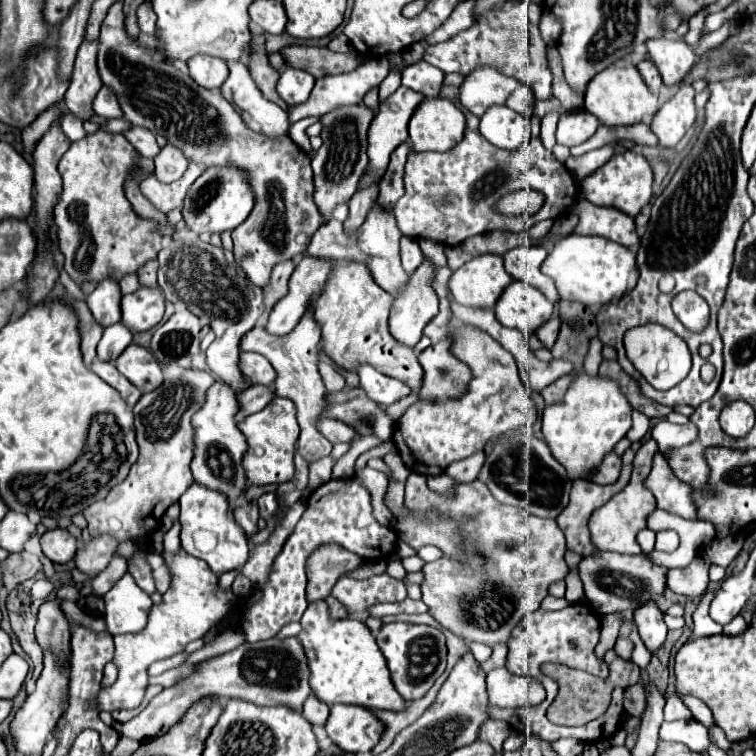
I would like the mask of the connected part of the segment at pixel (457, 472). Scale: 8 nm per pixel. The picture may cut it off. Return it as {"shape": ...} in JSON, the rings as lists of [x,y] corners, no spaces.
{"shape":[[[474,453],[474,457],[466,457],[466,459],[450,465],[450,469],[446,469],[446,473],[450,477],[454,477],[458,483],[470,483],[470,481],[478,479],[482,463],[484,463],[484,453]]]}

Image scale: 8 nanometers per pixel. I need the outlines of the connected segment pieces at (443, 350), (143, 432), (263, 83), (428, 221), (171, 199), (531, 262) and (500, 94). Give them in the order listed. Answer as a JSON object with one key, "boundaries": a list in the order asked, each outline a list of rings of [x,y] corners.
{"boundaries":[[[[450,339],[430,345],[420,353],[420,365],[424,369],[422,387],[418,399],[422,401],[444,401],[466,393],[470,383],[470,367],[458,361],[450,353]]],[[[186,369],[184,371],[184,377],[180,377],[178,381],[164,381],[158,389],[154,389],[150,393],[144,393],[140,397],[140,401],[136,403],[136,407],[134,407],[136,441],[138,441],[138,447],[140,447],[138,463],[132,465],[128,477],[122,483],[118,483],[116,487],[110,489],[110,493],[108,493],[106,499],[96,501],[94,505],[90,505],[84,511],[84,517],[88,521],[88,531],[90,531],[92,537],[102,535],[102,533],[108,533],[108,535],[114,535],[120,543],[126,540],[136,540],[140,544],[136,553],[130,559],[128,573],[136,579],[136,585],[142,591],[146,591],[148,595],[152,595],[156,591],[154,579],[152,579],[152,573],[150,573],[150,565],[146,563],[146,557],[144,555],[146,553],[146,538],[150,532],[156,530],[156,528],[148,530],[148,518],[154,518],[156,521],[160,521],[162,515],[168,509],[168,505],[174,505],[180,499],[180,495],[194,483],[192,473],[190,473],[190,461],[194,457],[192,415],[202,407],[202,401],[206,399],[206,389],[210,389],[210,385],[214,385],[214,381],[216,381],[216,377],[210,371]]],[[[252,29],[254,33],[254,45],[250,45],[250,61],[248,61],[248,71],[254,79],[254,83],[258,85],[258,89],[262,91],[262,95],[276,103],[282,109],[288,109],[288,105],[280,99],[280,95],[276,93],[276,83],[280,73],[270,65],[268,61],[268,53],[264,49],[264,33]]],[[[532,117],[532,139],[516,151],[502,151],[480,133],[468,131],[464,139],[446,153],[410,153],[404,183],[406,193],[392,209],[400,233],[414,239],[432,239],[448,247],[492,229],[510,231],[510,225],[500,225],[494,203],[512,191],[534,189],[544,195],[544,205],[534,217],[536,221],[564,215],[578,197],[578,185],[572,173],[542,145],[538,117]]],[[[190,163],[188,171],[174,183],[160,183],[154,175],[144,179],[140,183],[140,189],[142,189],[142,195],[148,197],[148,201],[154,203],[156,209],[162,209],[162,213],[170,213],[172,209],[180,207],[190,185],[200,177],[202,169],[196,165],[196,163]]],[[[516,247],[504,255],[504,267],[514,279],[520,279],[540,289],[548,301],[556,303],[558,291],[554,287],[554,281],[540,271],[540,265],[546,255],[548,251],[544,247]]],[[[480,67],[476,73],[464,79],[460,103],[476,117],[482,117],[488,107],[506,103],[506,99],[516,91],[516,87],[516,79],[502,75],[492,67]]]]}

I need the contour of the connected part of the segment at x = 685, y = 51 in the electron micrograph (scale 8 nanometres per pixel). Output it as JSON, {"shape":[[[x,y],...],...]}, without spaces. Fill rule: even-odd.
{"shape":[[[650,39],[646,41],[646,47],[652,63],[662,75],[664,85],[668,87],[674,87],[678,81],[682,81],[686,73],[694,67],[696,55],[690,49],[690,45],[686,45],[682,39]]]}

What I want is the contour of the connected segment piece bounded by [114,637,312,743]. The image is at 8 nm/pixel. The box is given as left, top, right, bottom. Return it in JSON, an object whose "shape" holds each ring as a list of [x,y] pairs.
{"shape":[[[272,637],[268,639],[268,645],[264,645],[264,651],[230,651],[202,661],[196,673],[176,683],[174,687],[164,689],[148,703],[148,707],[140,715],[130,719],[128,723],[114,723],[114,729],[118,729],[122,737],[130,737],[140,743],[152,741],[168,733],[170,725],[174,725],[174,721],[178,721],[178,717],[186,713],[186,707],[206,695],[218,695],[224,699],[238,697],[256,705],[286,705],[294,711],[302,711],[304,701],[312,693],[308,685],[308,675],[308,661],[302,645],[298,645],[298,639],[288,637],[280,641]]]}

